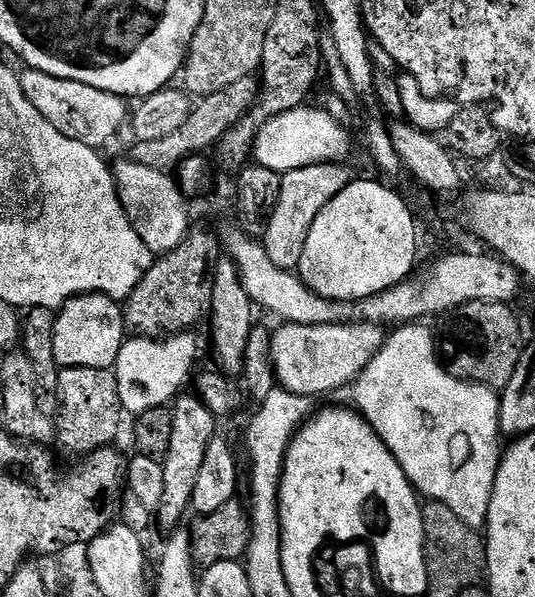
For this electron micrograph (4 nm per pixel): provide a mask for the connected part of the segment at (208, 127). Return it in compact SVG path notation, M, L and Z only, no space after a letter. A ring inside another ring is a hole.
M254 76L236 80L236 84L228 84L228 88L220 88L220 92L212 92L212 96L201 99L191 109L188 120L184 120L184 124L180 124L176 132L171 132L169 136L160 136L160 140L138 142L132 154L133 161L140 163L144 168L165 172L177 171L186 158L205 155L207 153L205 150L213 151L221 138L257 107L259 97L260 82Z

